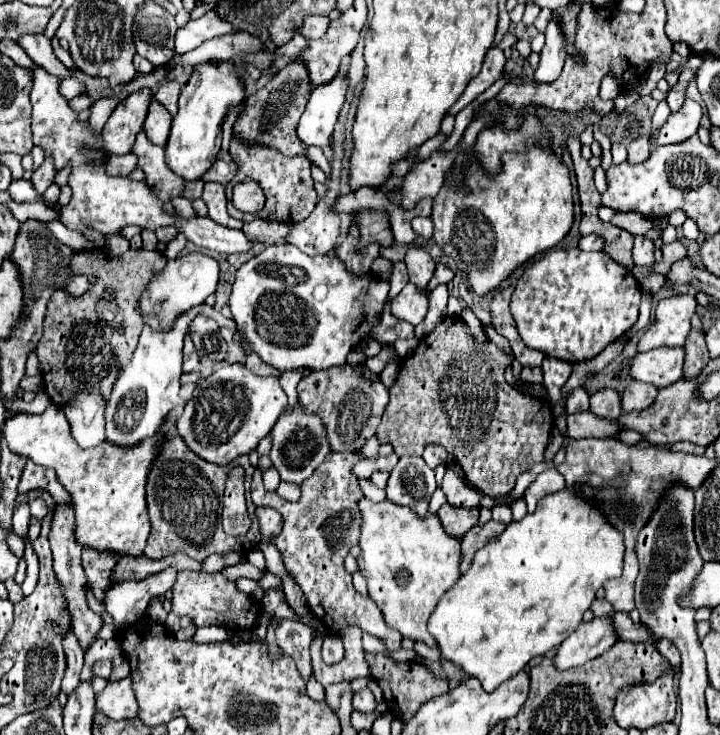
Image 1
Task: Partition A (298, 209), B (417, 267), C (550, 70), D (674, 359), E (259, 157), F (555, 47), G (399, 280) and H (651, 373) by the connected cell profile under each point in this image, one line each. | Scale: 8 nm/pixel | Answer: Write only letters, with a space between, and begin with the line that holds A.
A E
B
C F
D H
G

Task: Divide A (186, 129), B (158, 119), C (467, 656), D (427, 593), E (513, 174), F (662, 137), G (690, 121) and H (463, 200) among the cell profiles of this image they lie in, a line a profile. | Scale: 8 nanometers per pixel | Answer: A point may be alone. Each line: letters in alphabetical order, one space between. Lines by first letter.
A
B
C
D
E H
F G

